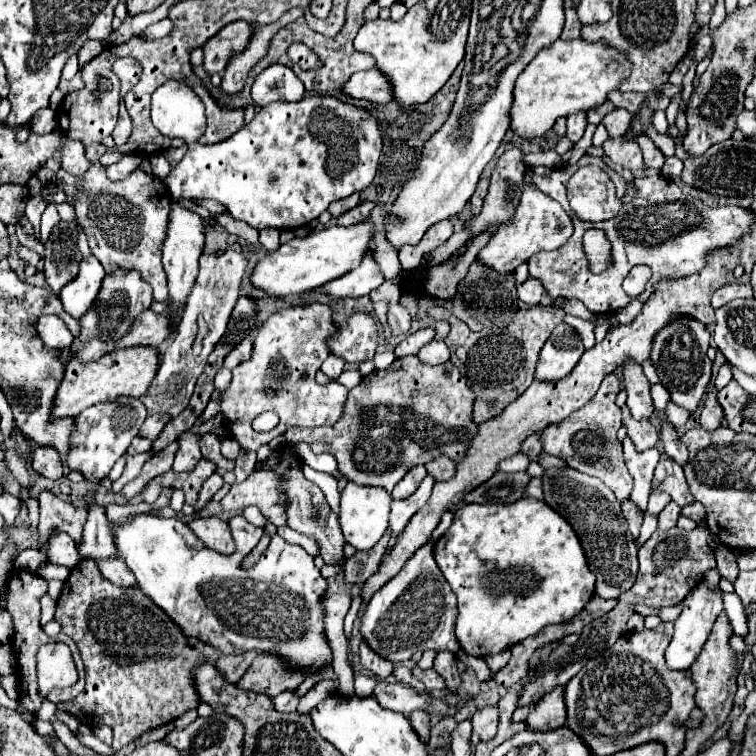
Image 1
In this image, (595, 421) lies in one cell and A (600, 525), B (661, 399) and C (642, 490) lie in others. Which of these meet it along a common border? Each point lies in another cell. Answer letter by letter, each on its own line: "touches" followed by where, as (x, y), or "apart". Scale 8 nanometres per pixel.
A: touches (600, 481)
B: apart
C: touches (628, 469)

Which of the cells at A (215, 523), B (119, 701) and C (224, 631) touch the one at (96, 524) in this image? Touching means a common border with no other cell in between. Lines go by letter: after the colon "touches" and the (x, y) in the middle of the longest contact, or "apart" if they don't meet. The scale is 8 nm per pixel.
A: apart
B: touches (89, 558)
C: touches (114, 542)

